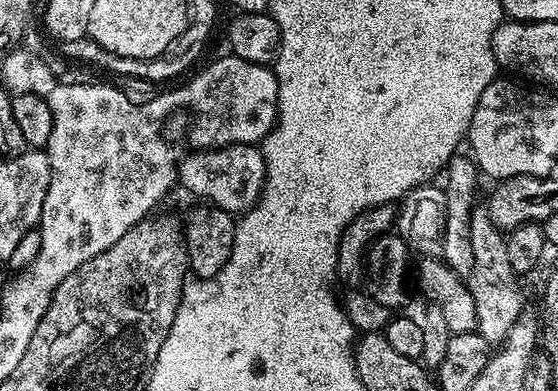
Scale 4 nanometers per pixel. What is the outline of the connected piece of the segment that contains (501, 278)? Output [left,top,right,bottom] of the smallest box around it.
[468,207,524,346]

